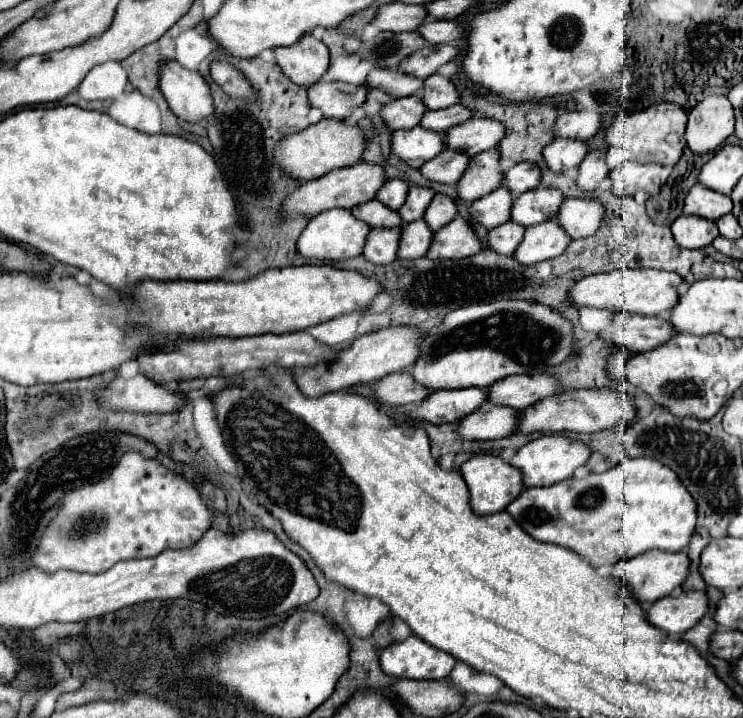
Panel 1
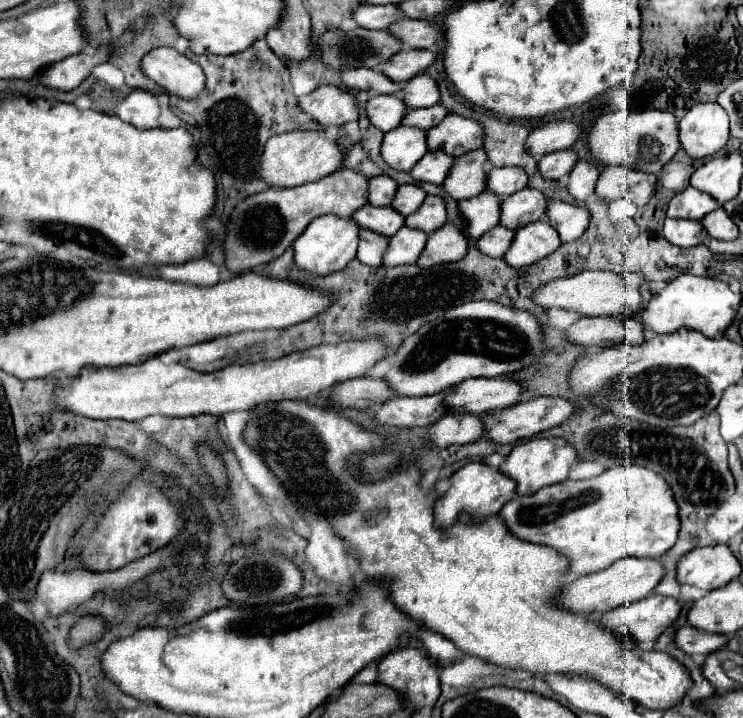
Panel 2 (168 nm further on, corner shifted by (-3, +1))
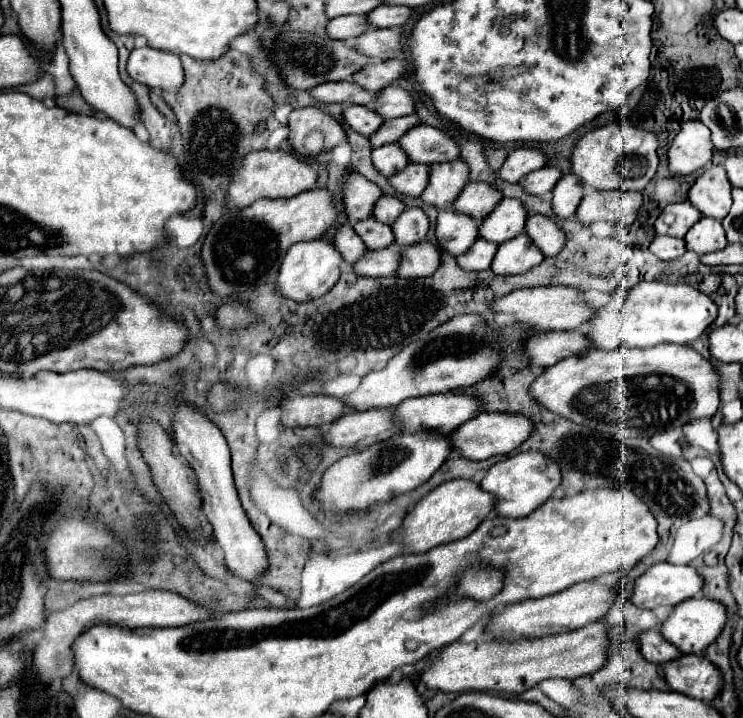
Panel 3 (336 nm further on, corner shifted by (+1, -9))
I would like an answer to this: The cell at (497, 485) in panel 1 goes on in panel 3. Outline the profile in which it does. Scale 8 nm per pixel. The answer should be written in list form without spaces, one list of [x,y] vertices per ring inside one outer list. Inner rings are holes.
[[[452,479],[438,485],[416,503],[416,507],[404,517],[400,529],[392,535],[392,541],[402,541],[412,553],[426,553],[432,547],[468,537],[494,509],[496,497],[480,489],[476,481]]]

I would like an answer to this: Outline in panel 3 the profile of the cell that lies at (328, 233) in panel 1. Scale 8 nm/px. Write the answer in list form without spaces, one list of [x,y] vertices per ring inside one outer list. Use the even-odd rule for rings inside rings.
[[[322,239],[292,245],[280,265],[280,273],[278,273],[278,281],[276,281],[278,291],[284,297],[300,301],[300,303],[310,301],[310,299],[318,299],[324,293],[328,293],[336,285],[336,279],[340,279],[340,271],[342,271],[340,269],[342,255],[334,247],[336,245],[332,241],[322,241]]]

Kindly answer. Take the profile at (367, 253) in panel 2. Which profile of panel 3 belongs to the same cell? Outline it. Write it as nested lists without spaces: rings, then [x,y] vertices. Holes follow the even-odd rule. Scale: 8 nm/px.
[[[344,225],[336,231],[334,245],[342,253],[344,261],[350,265],[354,263],[354,259],[360,259],[360,255],[364,255],[364,251],[368,251],[368,247],[364,247],[364,241],[354,233],[354,229],[350,225]]]

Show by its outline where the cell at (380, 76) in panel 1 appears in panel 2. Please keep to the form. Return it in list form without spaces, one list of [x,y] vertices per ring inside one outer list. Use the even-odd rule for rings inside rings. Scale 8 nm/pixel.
[[[366,67],[342,71],[342,85],[346,85],[348,89],[362,89],[368,93],[374,91],[374,93],[386,93],[386,95],[402,91],[400,83],[394,83],[382,73],[374,69],[366,69]]]

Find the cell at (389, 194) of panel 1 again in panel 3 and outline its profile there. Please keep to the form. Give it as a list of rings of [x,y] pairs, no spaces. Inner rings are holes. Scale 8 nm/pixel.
[[[352,173],[348,183],[344,185],[344,209],[350,223],[368,219],[380,197],[382,189],[376,183],[368,181],[360,173]]]

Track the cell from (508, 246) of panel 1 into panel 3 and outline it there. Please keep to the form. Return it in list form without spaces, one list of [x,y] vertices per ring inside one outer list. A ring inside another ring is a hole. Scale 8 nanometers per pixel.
[[[476,239],[476,243],[464,255],[458,255],[456,261],[464,271],[484,271],[490,269],[496,249],[498,249],[496,243],[488,243],[486,239]]]

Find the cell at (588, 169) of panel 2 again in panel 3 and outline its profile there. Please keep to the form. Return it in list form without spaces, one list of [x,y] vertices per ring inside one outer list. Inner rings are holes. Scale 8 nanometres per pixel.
[[[568,173],[556,183],[552,193],[554,193],[554,199],[552,199],[554,213],[562,219],[568,219],[576,213],[576,207],[580,205],[582,183],[580,183],[580,179],[576,179],[576,175]]]

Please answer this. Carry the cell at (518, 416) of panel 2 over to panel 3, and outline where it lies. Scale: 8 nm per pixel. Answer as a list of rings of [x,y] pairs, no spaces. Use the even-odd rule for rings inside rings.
[[[482,411],[480,415],[476,415],[474,419],[466,421],[462,427],[458,427],[452,435],[454,435],[454,447],[472,461],[484,461],[488,457],[494,455],[510,455],[516,447],[520,447],[520,443],[524,443],[528,439],[528,435],[532,435],[534,431],[534,421],[524,417],[524,415],[508,415],[508,413],[486,413]]]

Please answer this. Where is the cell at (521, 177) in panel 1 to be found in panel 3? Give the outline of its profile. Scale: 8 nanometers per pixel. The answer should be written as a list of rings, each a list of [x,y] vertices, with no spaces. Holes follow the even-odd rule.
[[[468,183],[468,187],[464,187],[460,197],[454,201],[454,209],[482,221],[502,197],[502,191],[490,183]]]

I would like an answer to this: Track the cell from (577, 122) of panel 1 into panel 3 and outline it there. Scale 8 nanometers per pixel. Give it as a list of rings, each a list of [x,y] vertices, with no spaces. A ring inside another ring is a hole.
[[[518,147],[508,155],[508,159],[500,167],[498,175],[504,181],[516,183],[522,177],[526,177],[528,173],[532,173],[544,165],[546,165],[546,153],[544,151],[540,151],[536,147]]]

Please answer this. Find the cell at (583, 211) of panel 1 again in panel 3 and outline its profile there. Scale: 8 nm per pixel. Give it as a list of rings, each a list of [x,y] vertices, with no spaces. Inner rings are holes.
[[[530,215],[524,231],[532,237],[532,241],[542,249],[546,257],[558,255],[566,245],[566,233],[554,219],[546,215]]]

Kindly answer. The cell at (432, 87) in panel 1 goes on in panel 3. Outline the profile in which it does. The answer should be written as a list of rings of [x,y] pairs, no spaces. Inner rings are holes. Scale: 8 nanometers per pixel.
[[[390,85],[384,91],[378,93],[378,99],[372,105],[384,119],[394,119],[394,117],[404,117],[412,115],[416,111],[414,97],[402,89],[400,85]]]

